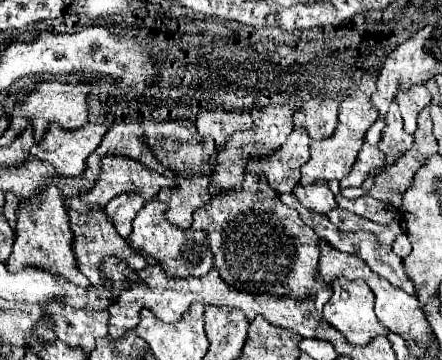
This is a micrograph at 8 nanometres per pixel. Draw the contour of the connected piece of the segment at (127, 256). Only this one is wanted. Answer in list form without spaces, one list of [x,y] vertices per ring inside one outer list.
[[[100,209],[100,211],[90,211],[90,213],[78,213],[78,211],[68,211],[68,217],[70,217],[70,229],[74,233],[74,253],[76,253],[76,259],[78,259],[78,269],[82,275],[88,277],[88,281],[92,285],[98,285],[102,283],[102,273],[100,273],[100,267],[102,267],[102,261],[106,257],[116,257],[116,259],[122,259],[130,269],[134,271],[140,271],[142,267],[148,267],[148,261],[144,261],[138,253],[134,253],[128,245],[126,239],[122,239],[114,225],[110,223],[110,219],[106,217],[106,213]]]

